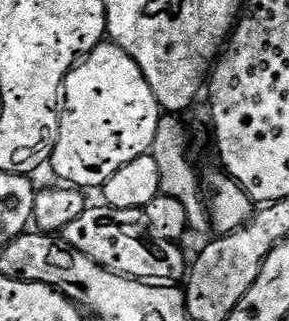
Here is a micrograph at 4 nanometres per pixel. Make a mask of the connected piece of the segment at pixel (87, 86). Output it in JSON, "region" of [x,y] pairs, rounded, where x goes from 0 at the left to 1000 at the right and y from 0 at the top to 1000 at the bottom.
{"region":[[[356,134],[336,140],[318,162],[298,168],[273,187],[270,199],[242,218],[228,240],[228,255],[215,265],[208,293],[208,361],[201,371],[201,430],[194,433],[194,458],[187,477],[173,486],[166,505],[170,523],[187,523],[187,539],[204,551],[204,567],[225,570],[242,583],[266,583],[287,595],[336,592],[343,583],[367,576],[374,558],[388,558],[388,545],[401,545],[401,533],[415,533],[415,520],[429,520],[429,508],[457,508],[457,495],[484,495],[519,477],[526,445],[540,433],[540,396],[554,383],[554,371],[567,358],[567,343],[547,330],[540,296],[526,296],[526,271],[512,271],[512,246],[498,246],[498,221],[484,221],[484,209],[471,196],[471,184],[457,184],[457,171],[443,171],[443,159],[429,159],[412,140],[391,134]]]}

